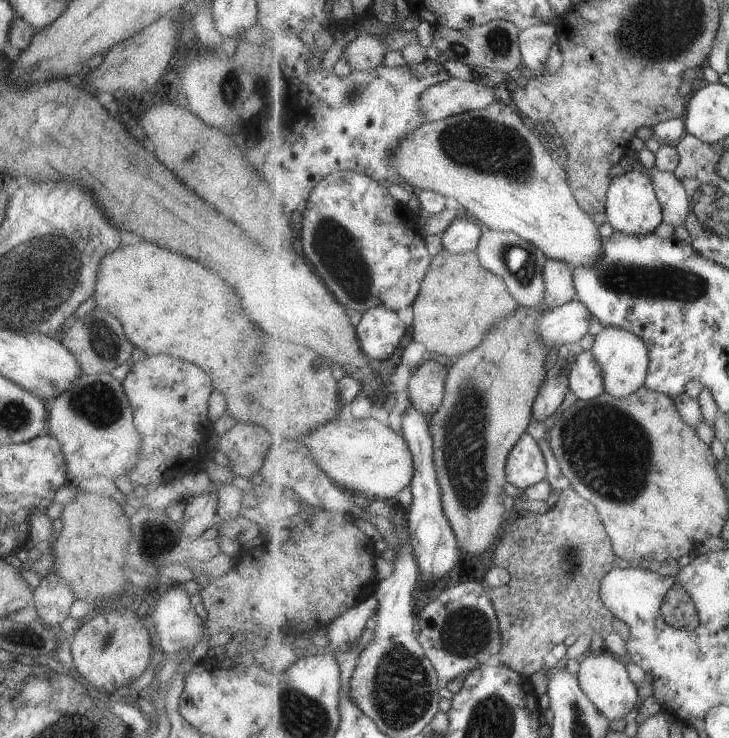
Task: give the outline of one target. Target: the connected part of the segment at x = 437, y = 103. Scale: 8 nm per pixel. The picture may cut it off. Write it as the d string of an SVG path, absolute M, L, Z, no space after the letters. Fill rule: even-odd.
M450 80L435 84L423 92L420 106L428 118L428 123L446 120L454 115L488 107L496 102L496 90L481 82Z

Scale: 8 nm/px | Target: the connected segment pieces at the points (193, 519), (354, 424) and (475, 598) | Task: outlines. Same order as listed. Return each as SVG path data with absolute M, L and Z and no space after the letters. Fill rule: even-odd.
M206 492L193 497L187 504L180 523L180 530L188 538L202 538L208 528L215 526L218 504L218 493Z
M348 413L322 424L303 442L312 448L316 462L332 480L369 495L371 500L396 498L398 492L411 486L416 476L415 456L407 438L373 417L359 419Z
M466 581L444 590L419 614L419 622L422 627L419 639L423 642L428 656L431 657L438 669L440 688L449 688L452 680L459 676L468 675L483 664L496 660L500 656L500 652L503 651L503 632L492 595L493 593L486 590L486 586L482 582Z

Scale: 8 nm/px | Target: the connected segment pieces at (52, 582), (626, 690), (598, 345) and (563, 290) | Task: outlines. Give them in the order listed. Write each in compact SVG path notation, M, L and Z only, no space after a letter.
M57 573L46 574L41 578L38 588L34 589L36 612L39 621L46 626L62 624L70 616L70 607L74 600L72 588Z
M610 650L604 654L593 654L582 663L582 670L579 674L579 681L582 688L588 693L592 702L613 720L626 718L640 700L640 684L631 677L631 670L620 662L620 657Z
M604 326L604 330L595 336L591 350L596 352L596 358L604 368L608 393L616 398L628 398L647 385L648 373L651 371L651 348L640 336L622 328Z
M548 258L545 276L548 292L544 306L556 309L576 300L575 268L570 263L562 258Z

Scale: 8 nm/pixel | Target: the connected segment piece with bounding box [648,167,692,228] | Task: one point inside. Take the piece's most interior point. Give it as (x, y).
(673, 191)

